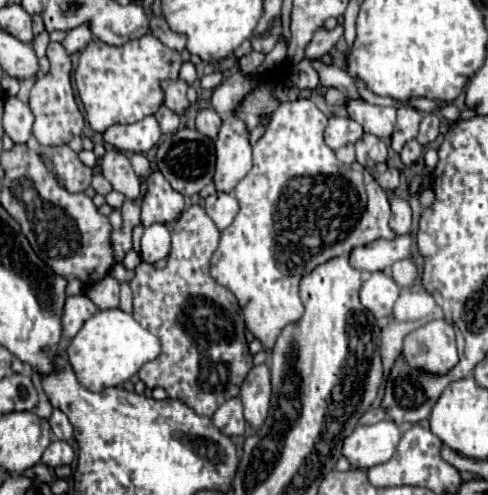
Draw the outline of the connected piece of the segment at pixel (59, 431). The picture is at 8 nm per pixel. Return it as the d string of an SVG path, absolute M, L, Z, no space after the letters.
M54 408L52 416L50 416L50 428L52 428L52 432L56 434L58 440L68 442L68 440L72 440L72 436L74 436L74 428L72 428L72 424L68 422L66 414L64 414L62 410L58 410L58 408Z

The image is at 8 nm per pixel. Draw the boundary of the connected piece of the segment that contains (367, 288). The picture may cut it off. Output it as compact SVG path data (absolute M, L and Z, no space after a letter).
M372 272L360 290L360 302L376 316L390 316L394 302L400 296L400 286L382 272Z

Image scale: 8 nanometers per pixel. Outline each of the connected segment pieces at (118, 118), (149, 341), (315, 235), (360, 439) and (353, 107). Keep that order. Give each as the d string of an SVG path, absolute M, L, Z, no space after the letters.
M152 34L124 46L108 46L100 40L92 40L82 50L78 68L74 72L76 88L86 108L90 128L94 132L104 132L112 124L132 124L156 114L164 100L160 82L178 78L182 62L184 60L176 50L170 50L158 38L152 38Z
M120 308L100 310L92 318L88 318L80 332L70 340L68 348L68 360L78 382L92 392L128 382L146 362L156 360L158 354L160 340L146 328L142 328L132 314L126 314Z
M306 98L284 102L272 112L266 132L254 144L254 166L234 190L240 202L240 212L234 222L222 232L220 246L212 256L212 278L236 296L244 314L246 328L262 342L262 348L266 352L272 350L284 326L298 322L304 312L298 296L300 278L304 278L304 274L312 272L316 266L332 258L350 254L350 250L356 246L364 246L378 238L396 238L396 232L388 226L388 208L380 208L378 216L372 216L368 212L364 176L354 176L352 164L342 164L336 154L324 144L324 128L326 116L314 106L314 102Z
M382 420L370 426L356 426L344 440L342 454L354 468L368 470L376 464L388 462L400 442L400 426L392 420Z
M362 98L346 102L348 116L362 124L364 132L374 134L378 138L388 138L394 132L396 124L396 108L392 106L372 106Z

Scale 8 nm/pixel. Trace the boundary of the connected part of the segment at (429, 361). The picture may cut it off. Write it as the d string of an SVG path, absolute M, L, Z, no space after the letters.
M432 320L404 338L404 358L410 366L444 374L458 362L454 328L448 320Z

